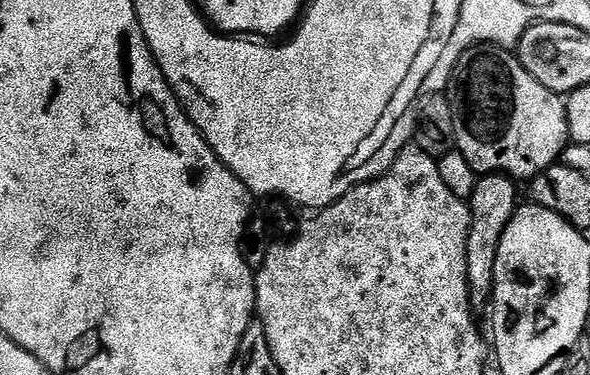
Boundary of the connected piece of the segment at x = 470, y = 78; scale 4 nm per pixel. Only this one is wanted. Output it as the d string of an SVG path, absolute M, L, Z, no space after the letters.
M479 43L466 49L450 76L448 96L452 107L452 131L457 152L472 163L479 175L505 175L515 179L533 179L548 167L559 164L566 146L571 144L568 111L563 94L548 91L536 83L509 48Z

